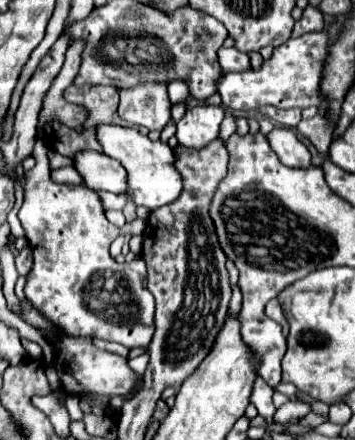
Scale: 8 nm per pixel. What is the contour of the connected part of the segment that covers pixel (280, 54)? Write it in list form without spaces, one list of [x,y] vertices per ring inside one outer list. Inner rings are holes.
[[[325,32],[303,34],[299,38],[291,38],[285,44],[277,46],[273,56],[265,60],[259,70],[223,74],[223,78],[217,84],[219,94],[223,98],[223,106],[231,110],[257,110],[261,106],[323,108],[325,94],[321,94],[321,70],[325,70],[329,44],[331,44],[331,38]]]

